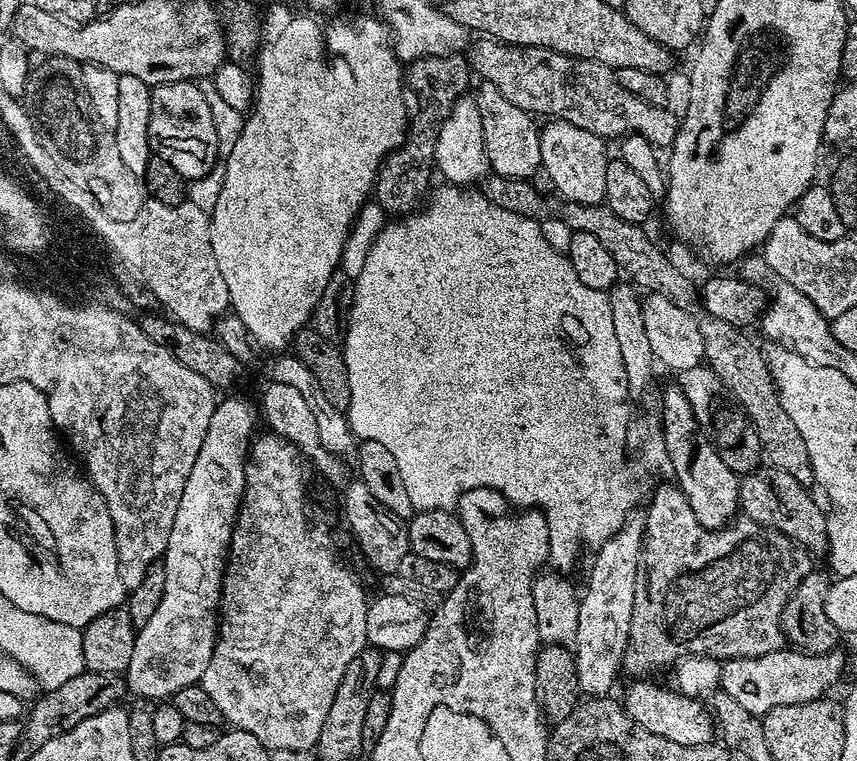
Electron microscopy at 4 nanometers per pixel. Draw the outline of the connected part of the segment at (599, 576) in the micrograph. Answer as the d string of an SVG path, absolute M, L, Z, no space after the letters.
M629 518L605 544L595 549L588 589L579 597L579 614L574 641L577 689L592 698L607 692L619 673L628 645L630 620L633 617L636 575L640 573L640 554L644 542L644 520Z

